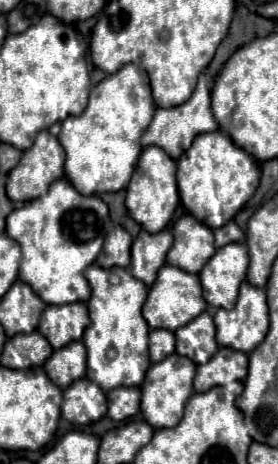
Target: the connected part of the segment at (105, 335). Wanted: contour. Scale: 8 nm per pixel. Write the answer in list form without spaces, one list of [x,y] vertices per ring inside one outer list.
[[[90,265],[86,269],[86,279],[92,287],[92,297],[88,299],[90,325],[84,331],[82,343],[88,351],[88,367],[86,377],[102,391],[110,391],[114,387],[138,387],[150,367],[148,359],[148,333],[150,327],[142,319],[142,303],[146,301],[148,287],[134,279],[128,269],[112,267],[102,269],[98,265]]]

